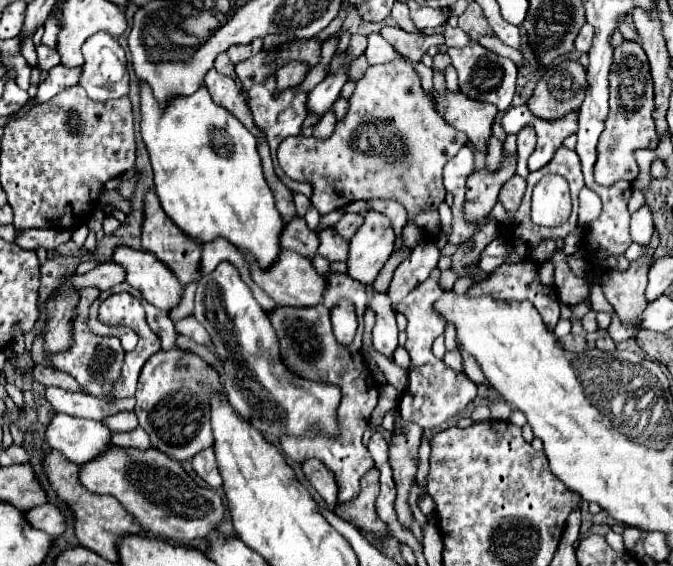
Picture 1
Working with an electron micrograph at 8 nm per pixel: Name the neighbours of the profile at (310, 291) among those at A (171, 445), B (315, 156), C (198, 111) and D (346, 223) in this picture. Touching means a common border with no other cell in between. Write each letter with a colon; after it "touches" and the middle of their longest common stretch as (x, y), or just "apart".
A: apart
B: apart
C: touches (258, 262)
D: apart

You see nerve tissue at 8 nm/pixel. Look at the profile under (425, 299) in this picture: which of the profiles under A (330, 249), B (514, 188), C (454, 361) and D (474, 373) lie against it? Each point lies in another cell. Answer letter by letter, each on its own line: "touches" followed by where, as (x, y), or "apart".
A: apart
B: apart
C: touches (450, 368)
D: touches (470, 378)

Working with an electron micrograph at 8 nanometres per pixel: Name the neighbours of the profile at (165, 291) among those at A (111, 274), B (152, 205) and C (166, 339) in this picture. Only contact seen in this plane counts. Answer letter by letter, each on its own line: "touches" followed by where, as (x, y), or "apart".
A: touches (120, 267)
B: touches (166, 265)
C: touches (148, 301)

